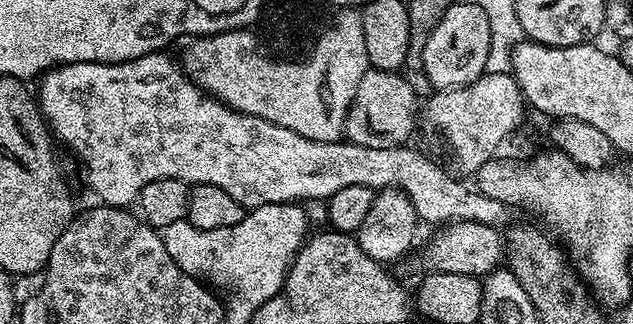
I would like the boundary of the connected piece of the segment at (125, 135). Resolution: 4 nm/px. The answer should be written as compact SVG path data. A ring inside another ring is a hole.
M163 51L151 52L148 56L127 60L121 64L95 64L94 62L78 62L77 64L62 64L59 68L49 68L39 77L40 96L38 92L38 103L40 111L50 129L51 135L57 141L60 140L80 159L80 164L84 167L84 176L88 179L88 184L92 187L92 192L97 196L99 203L104 206L114 208L128 208L129 205L139 197L140 191L155 180L182 180L189 186L197 184L209 184L210 186L222 186L230 198L234 198L238 203L244 205L245 209L251 210L258 206L267 204L291 204L293 202L305 202L304 200L327 201L329 196L338 194L338 190L346 190L346 186L366 186L373 190L383 188L397 188L404 191L410 197L413 206L418 210L418 216L421 221L424 220L431 226L443 226L451 224L458 220L466 222L482 222L493 226L500 226L509 219L509 205L503 200L491 200L486 198L475 187L463 184L460 180L455 180L450 173L439 168L428 156L423 156L418 149L413 146L401 146L398 148L371 148L370 146L358 146L349 144L340 140L331 140L330 142L318 142L306 138L302 134L294 134L294 130L286 130L269 120L263 120L257 116L251 116L245 112L236 112L227 104L216 99L215 96L204 91L179 63L176 64L170 57L164 56Z

